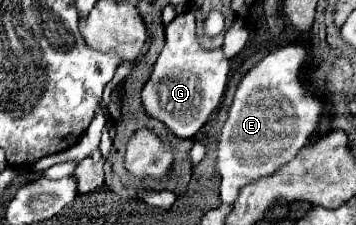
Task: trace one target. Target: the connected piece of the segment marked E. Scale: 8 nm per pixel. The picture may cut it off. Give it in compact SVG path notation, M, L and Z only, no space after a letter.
M285 45L269 55L265 55L261 61L257 61L239 81L235 89L233 103L229 107L229 115L225 125L219 131L219 141L217 141L217 151L215 151L215 175L221 179L219 183L219 199L221 203L231 205L237 197L239 187L271 175L275 169L291 161L295 153L305 145L307 137L315 131L319 117L323 113L323 101L315 91L307 89L305 79L301 81L301 69L305 69L307 63L307 49L303 45Z

